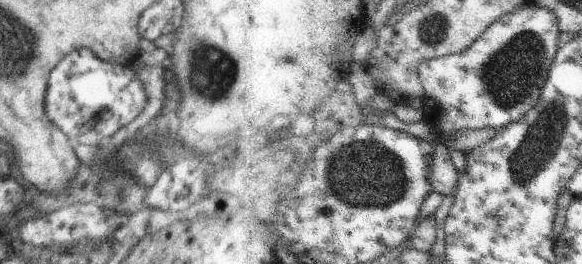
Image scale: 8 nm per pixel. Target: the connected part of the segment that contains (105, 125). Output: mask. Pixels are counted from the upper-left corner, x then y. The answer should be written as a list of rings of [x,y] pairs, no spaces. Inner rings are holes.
[[[78,49],[64,57],[48,77],[44,109],[58,129],[75,145],[101,146],[118,129],[141,115],[148,103],[144,83],[133,69],[96,59],[92,51]]]

